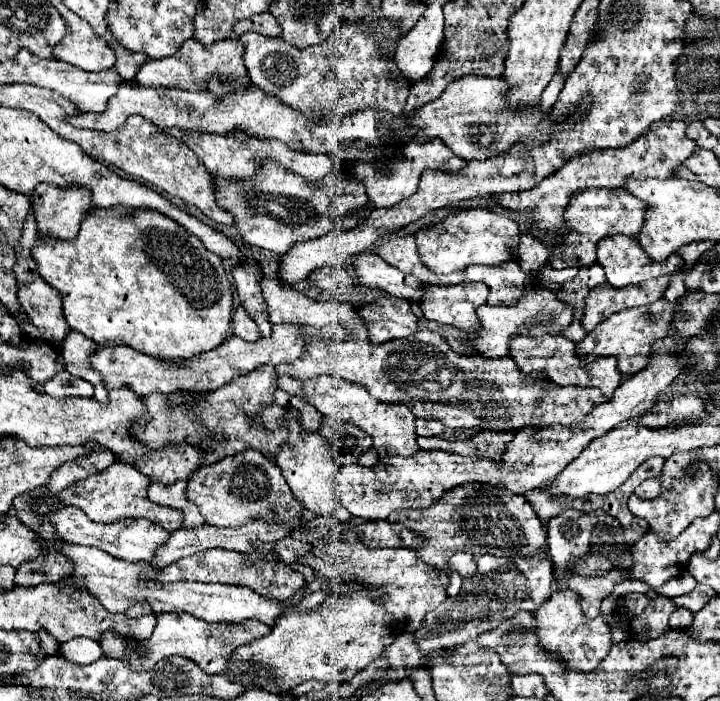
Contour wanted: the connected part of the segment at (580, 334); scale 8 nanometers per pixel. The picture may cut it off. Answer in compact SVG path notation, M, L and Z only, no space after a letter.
M574 318L574 320L572 320L572 324L562 332L562 336L564 336L564 338L568 338L568 340L572 340L572 342L580 342L580 340L586 336L586 332L582 330L580 318Z

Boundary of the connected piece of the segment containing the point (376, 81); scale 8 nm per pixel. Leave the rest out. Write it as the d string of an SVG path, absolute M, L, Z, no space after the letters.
M344 22L334 34L316 46L298 50L282 38L268 38L256 32L240 36L244 44L244 64L250 72L250 80L266 94L276 96L282 104L300 110L312 118L312 108L322 110L322 118L346 116L372 108L378 112L378 126L383 136L392 120L404 110L410 86L394 60L384 60L378 46L382 30L360 26L356 22Z

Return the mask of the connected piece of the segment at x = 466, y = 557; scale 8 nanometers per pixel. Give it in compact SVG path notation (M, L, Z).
M456 552L456 554L450 558L450 566L452 566L452 570L456 570L462 578L476 574L476 566L474 566L474 562L472 562L472 554L468 554L468 552Z

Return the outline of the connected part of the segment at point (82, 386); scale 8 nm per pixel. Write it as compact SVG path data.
M58 372L54 378L50 378L44 384L44 392L48 392L54 398L66 398L66 396L78 396L78 398L92 398L94 388L84 378L72 376L70 372Z

